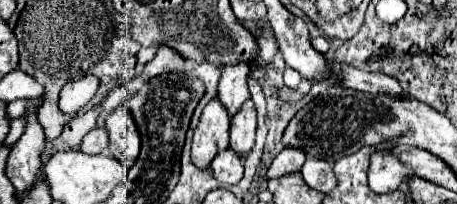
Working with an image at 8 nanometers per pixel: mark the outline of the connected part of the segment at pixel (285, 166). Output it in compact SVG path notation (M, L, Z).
M284 147L280 151L280 155L272 161L270 169L268 169L268 179L274 179L274 177L280 177L280 175L286 175L286 173L292 173L292 171L300 171L302 165L304 165L304 151L298 149L298 147Z

